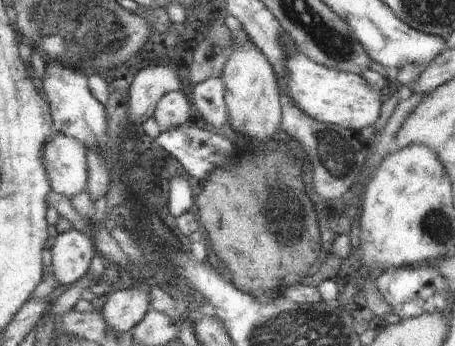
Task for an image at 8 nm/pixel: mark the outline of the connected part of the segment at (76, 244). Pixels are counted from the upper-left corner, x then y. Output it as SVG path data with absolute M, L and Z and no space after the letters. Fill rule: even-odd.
M75 228L50 239L48 250L52 254L51 271L56 281L65 287L85 276L97 252L92 236Z

